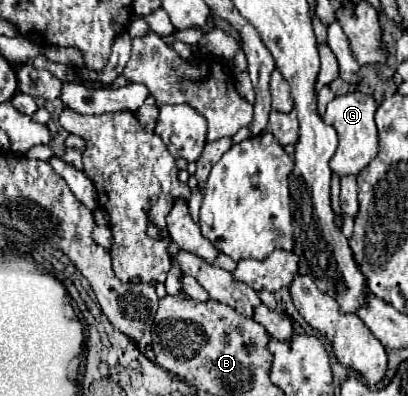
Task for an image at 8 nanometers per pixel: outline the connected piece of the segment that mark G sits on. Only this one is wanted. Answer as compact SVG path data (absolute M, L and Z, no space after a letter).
M360 91L346 93L334 97L334 101L328 103L328 109L324 113L324 121L332 125L338 133L338 149L334 157L330 159L330 169L338 175L358 175L378 153L378 131L374 123L376 113L376 101L372 95L364 95Z

